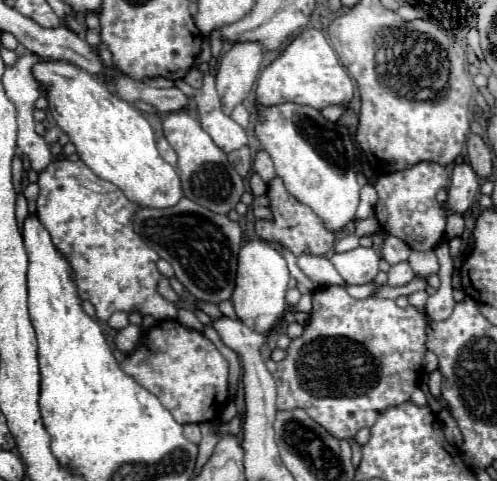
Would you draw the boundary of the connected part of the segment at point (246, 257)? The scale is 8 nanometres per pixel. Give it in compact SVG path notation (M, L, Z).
M252 240L240 248L238 254L238 272L236 272L236 288L232 294L232 306L236 316L248 328L256 328L256 332L268 332L274 322L286 312L286 286L290 274L286 268L284 256L264 240Z

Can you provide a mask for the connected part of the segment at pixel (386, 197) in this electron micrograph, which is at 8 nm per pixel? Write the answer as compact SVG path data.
M420 162L408 170L400 170L376 180L376 218L386 234L406 242L412 250L434 250L444 240L446 214L436 202L438 190L448 188L448 174L436 162Z

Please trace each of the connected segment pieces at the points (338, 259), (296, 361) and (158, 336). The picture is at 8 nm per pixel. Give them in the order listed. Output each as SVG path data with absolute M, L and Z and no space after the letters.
M354 248L350 252L332 254L332 264L346 284L368 284L378 274L380 256L372 248Z
M326 286L316 290L312 294L312 312L304 334L290 342L286 358L278 362L278 370L274 372L278 410L302 408L332 436L352 440L358 430L372 428L378 414L388 406L410 400L426 354L426 324L424 314L416 306L400 308L394 300L378 296L356 300L344 286Z
M176 320L160 322L144 332L138 348L120 366L158 396L180 424L212 422L228 402L228 362L204 334L188 330Z

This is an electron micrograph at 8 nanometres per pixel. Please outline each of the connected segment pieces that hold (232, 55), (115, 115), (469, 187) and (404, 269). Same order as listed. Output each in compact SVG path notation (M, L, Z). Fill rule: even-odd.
M236 42L220 58L220 68L216 74L216 90L222 100L224 114L230 114L236 104L240 104L252 90L264 48L260 42Z
M42 60L32 66L32 76L48 98L52 118L76 146L80 160L102 180L116 184L132 202L148 208L168 208L182 198L174 166L162 160L150 124L138 108L108 92L108 86L64 60Z
M466 162L456 164L450 179L450 188L448 188L450 208L458 214L464 214L472 206L478 190L480 190L480 184L472 166Z
M400 262L400 264L392 264L390 272L388 272L388 286L404 286L414 278L414 272L410 268L408 262Z

